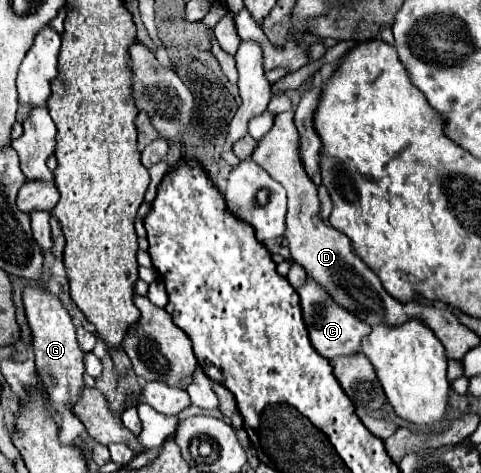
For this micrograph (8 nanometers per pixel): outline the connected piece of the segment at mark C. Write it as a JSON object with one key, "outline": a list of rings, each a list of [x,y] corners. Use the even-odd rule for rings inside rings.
{"outline":[[[307,276],[305,284],[297,288],[297,294],[301,298],[301,310],[303,310],[303,320],[305,326],[309,330],[309,338],[313,348],[327,360],[335,358],[335,356],[343,356],[343,354],[353,354],[361,350],[361,338],[367,336],[371,332],[371,326],[365,324],[363,320],[357,320],[357,316],[353,316],[347,308],[341,308],[331,296],[329,292],[317,284],[311,276]]]}

